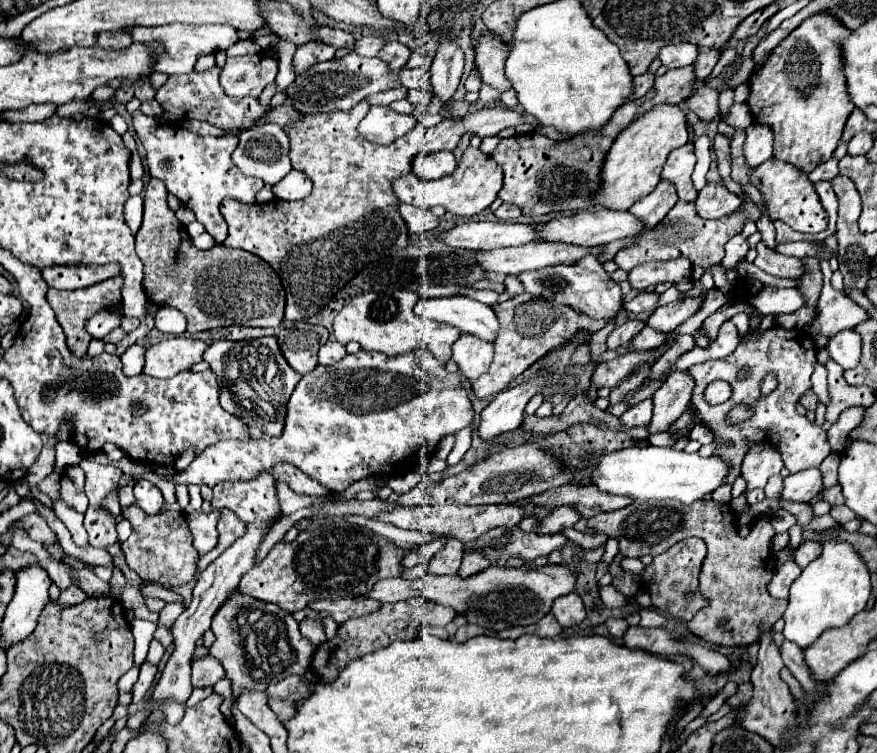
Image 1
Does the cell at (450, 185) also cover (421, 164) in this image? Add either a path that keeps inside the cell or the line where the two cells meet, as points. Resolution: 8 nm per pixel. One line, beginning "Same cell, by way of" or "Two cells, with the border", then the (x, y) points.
Two cells, with the border (412, 171), (419, 178), (421, 178), (421, 180), (438, 180), (439, 178), (444, 178), (446, 175), (453, 174), (455, 168), (457, 168), (458, 162)

